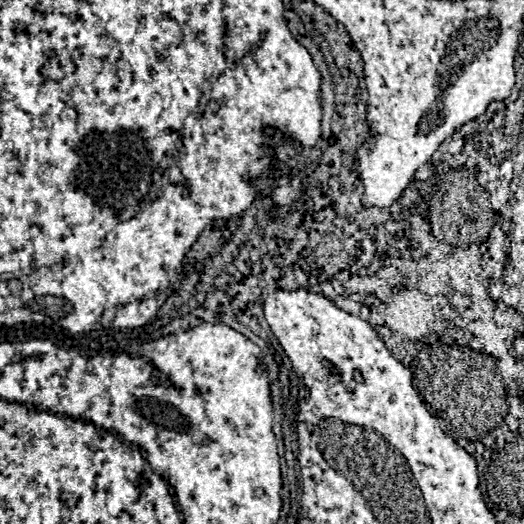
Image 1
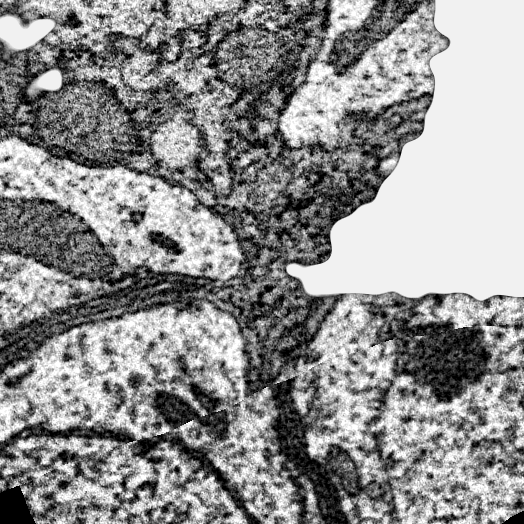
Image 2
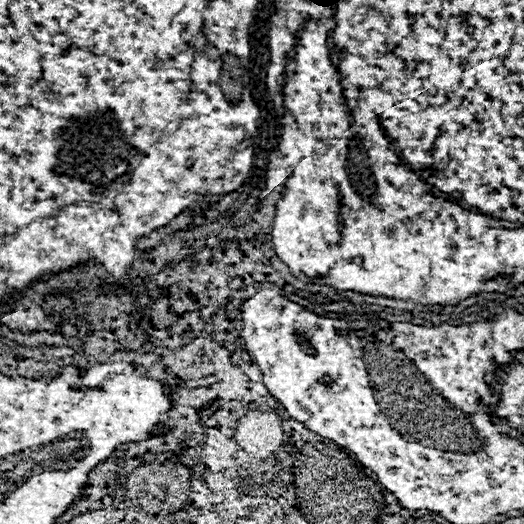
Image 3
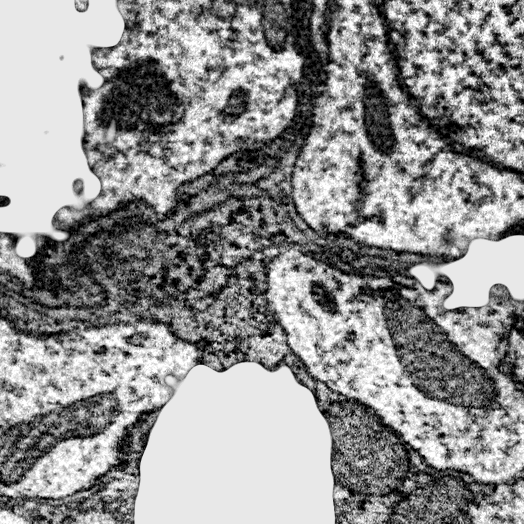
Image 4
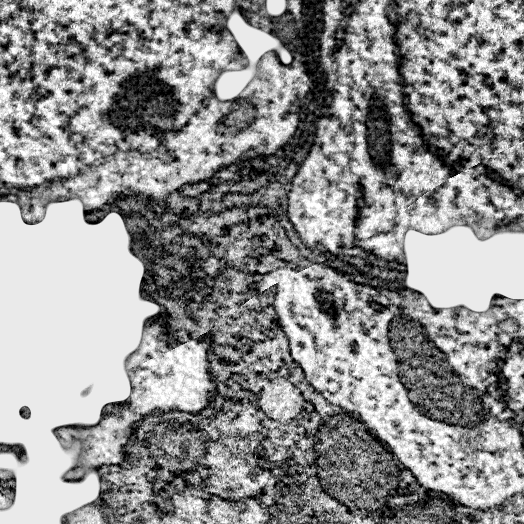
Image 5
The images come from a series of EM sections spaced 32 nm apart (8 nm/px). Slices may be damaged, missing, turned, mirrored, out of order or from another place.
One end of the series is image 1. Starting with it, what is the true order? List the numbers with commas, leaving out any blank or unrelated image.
1, 2, 3, 4, 5

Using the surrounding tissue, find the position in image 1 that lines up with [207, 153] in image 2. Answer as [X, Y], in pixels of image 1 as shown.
[389, 288]

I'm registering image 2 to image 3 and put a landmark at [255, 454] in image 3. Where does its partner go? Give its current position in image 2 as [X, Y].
[172, 123]

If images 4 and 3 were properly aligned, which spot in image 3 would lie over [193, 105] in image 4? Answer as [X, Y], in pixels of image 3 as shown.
[147, 155]

